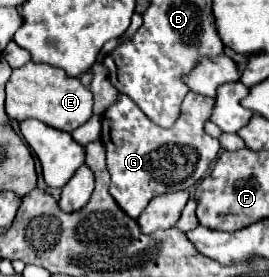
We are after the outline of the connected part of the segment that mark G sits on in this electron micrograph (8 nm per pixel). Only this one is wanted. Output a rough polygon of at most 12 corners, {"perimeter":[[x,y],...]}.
{"perimeter":[[120,94],[102,114],[110,194],[130,218],[206,176],[214,98],[172,128]]}

